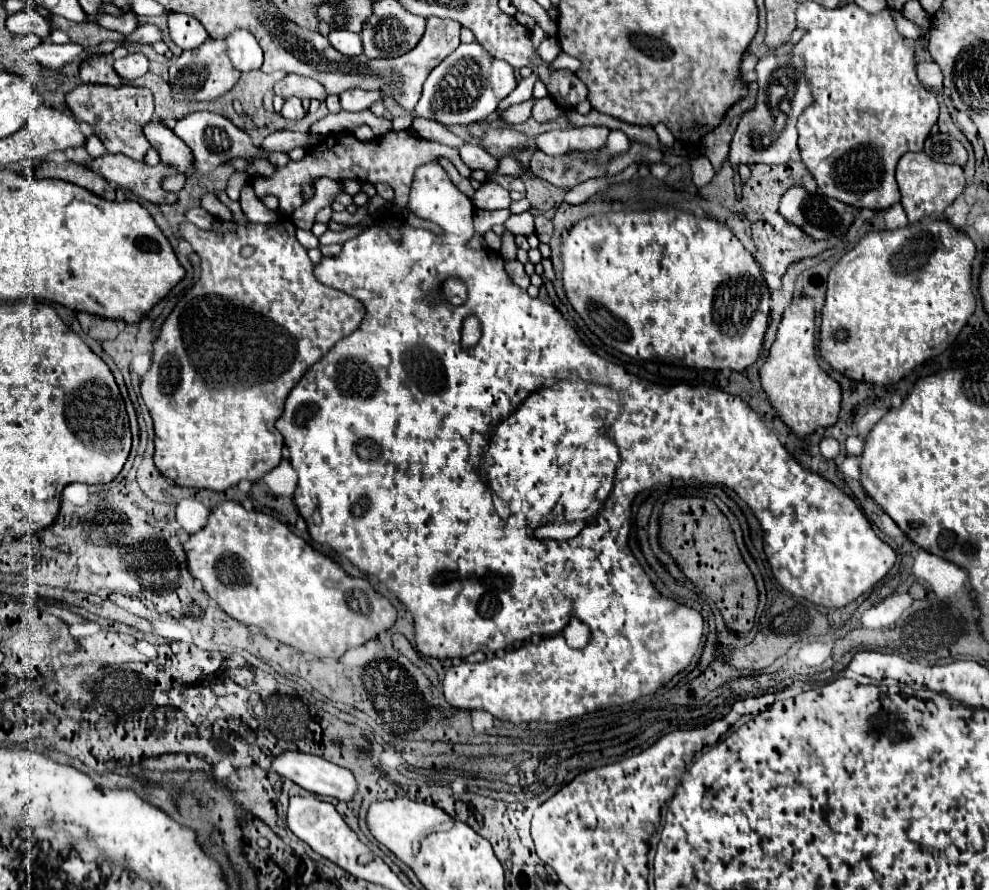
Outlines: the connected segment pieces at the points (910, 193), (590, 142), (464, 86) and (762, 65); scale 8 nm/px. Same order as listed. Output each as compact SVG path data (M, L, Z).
M907 153L897 165L897 183L901 191L901 205L909 217L909 223L919 223L925 217L941 217L949 205L963 193L965 175L959 165L947 165L933 161L925 153Z
M579 127L579 129L559 129L547 131L535 139L537 149L547 155L563 155L573 149L591 151L599 149L607 143L609 129L607 127Z
M477 41L469 45L459 45L427 77L421 99L415 105L411 119L425 117L441 125L469 125L475 121L483 121L497 109L497 103L505 99L515 87L515 69L507 61L491 57Z
M791 53L765 55L757 63L757 77L759 77L757 79L759 103L755 109L743 115L731 141L729 163L733 171L737 171L739 165L751 165L751 163L775 165L775 163L787 163L789 159L795 159L795 157L799 159L795 123L799 115L813 103L811 87L805 77L803 59Z

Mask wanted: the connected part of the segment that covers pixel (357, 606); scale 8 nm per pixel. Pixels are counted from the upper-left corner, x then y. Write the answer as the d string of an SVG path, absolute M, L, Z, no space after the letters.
M227 501L227 503L221 503L215 511L211 511L209 515L209 521L207 525L189 537L189 541L185 543L185 553L187 553L187 565L189 565L189 573L199 579L203 583L203 589L209 593L211 599L215 599L219 603L219 607L233 619L239 619L241 623L245 625L255 625L259 629L265 631L267 637L275 637L277 641L285 643L285 645L291 645L303 653L311 653L315 657L331 657L331 659L339 659L347 649L353 649L353 647L359 647L359 645L365 645L367 641L375 639L381 631L389 631L397 619L397 611L395 607L383 597L379 595L367 579L357 579L357 577L349 577L337 563L333 563L329 557L321 555L319 551L315 551L309 543L305 543L301 537L297 537L287 525L283 525L281 521L277 521L275 517L271 515L265 515L261 511L247 511L241 503L235 503L235 501Z

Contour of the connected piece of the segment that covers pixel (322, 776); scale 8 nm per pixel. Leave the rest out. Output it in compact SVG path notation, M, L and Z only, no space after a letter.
M285 751L271 761L271 771L295 781L307 791L317 795L329 795L341 801L353 799L357 791L355 777L349 769L329 763L311 753Z

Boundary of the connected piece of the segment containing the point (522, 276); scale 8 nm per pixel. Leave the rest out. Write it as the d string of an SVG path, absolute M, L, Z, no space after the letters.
M509 261L509 263L505 265L505 269L507 269L509 277L513 279L513 283L517 283L521 289L527 289L527 287L529 287L529 275L525 273L521 261Z

